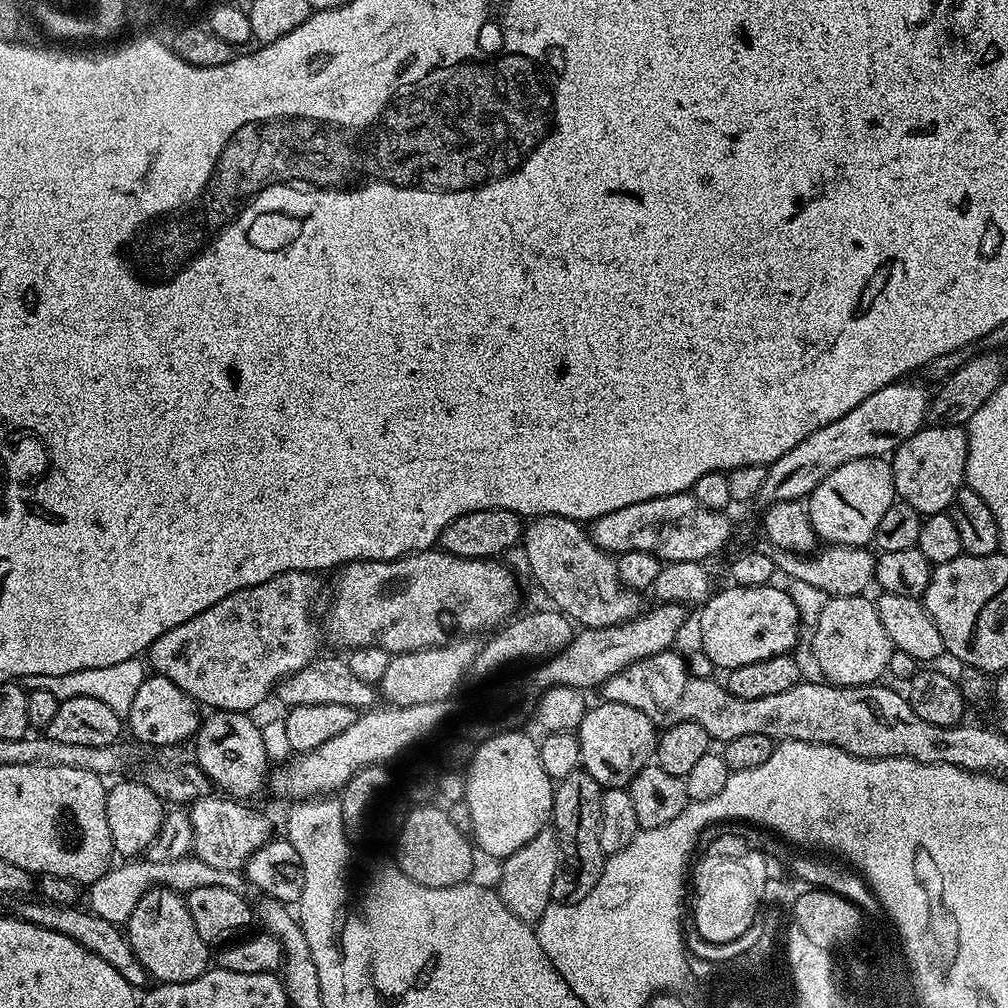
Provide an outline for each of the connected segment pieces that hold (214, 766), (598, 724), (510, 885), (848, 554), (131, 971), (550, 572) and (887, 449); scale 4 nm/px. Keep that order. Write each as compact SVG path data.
M212 710L207 713L201 719L200 722L200 728L196 731L195 737L194 737L194 745L196 744L196 757L194 757L194 763L197 768L200 768L202 771L205 772L206 775L208 775L213 781L216 780L218 783L220 783L219 791L223 793L223 795L233 799L233 800L239 800L241 802L248 802L251 801L251 796L256 796L259 794L260 791L265 791L266 788L266 781L270 775L270 761L268 759L268 751L270 749L270 744L266 741L264 741L264 732L262 729L259 728L258 725L255 724L254 721L252 721L253 717L249 715L247 712L222 712L219 710Z
M593 703L578 729L580 763L600 783L601 789L627 788L653 759L658 739L657 725L642 710L625 704Z
M544 828L522 850L514 850L514 854L503 857L500 868L500 900L520 920L535 922L542 918L549 904L553 903L552 887L554 878L560 869L560 843L556 837L555 828Z
M765 540L761 541L758 546L758 550L767 556L770 556L777 568L777 571L782 574L784 572L787 579L812 583L813 586L817 586L824 593L828 594L829 597L850 597L863 595L868 590L866 588L869 585L873 585L876 574L876 556L869 549L866 549L865 547L846 547L844 545L829 545L823 548L817 549L813 553L803 554L782 550L781 548L774 548L771 543Z
M32 898L21 899L24 901L20 904L20 912L18 911L19 919L30 922L34 926L42 926L46 930L54 930L54 934L66 934L66 938L74 938L74 942L78 942L78 946L86 946L86 950L90 950L90 954L98 954L98 958L110 962L110 966L114 966L114 970L118 970L118 974L122 974L122 978L126 978L126 982L131 988L144 990L149 987L149 974L142 966L142 962L138 962L125 929L121 925L100 918L98 914L89 911L84 906L50 904L38 898L35 898L36 900L28 899Z
M560 515L531 519L522 532L522 551L527 559L527 571L534 576L543 592L555 603L553 605L575 623L580 622L581 627L602 629L618 625L623 621L632 620L643 611L643 595L621 585L615 559L593 543L591 535L579 521Z
M908 383L887 384L882 390L870 394L866 402L858 402L850 414L842 414L838 422L830 422L830 426L814 430L814 434L810 434L810 438L802 438L794 450L782 454L782 458L767 465L766 483L760 491L759 503L767 506L779 500L803 501L811 496L822 478L826 478L826 474L834 474L838 466L846 466L846 462L854 462L858 458L884 458L895 452L902 442L925 427L929 419L929 390L923 388L923 383Z

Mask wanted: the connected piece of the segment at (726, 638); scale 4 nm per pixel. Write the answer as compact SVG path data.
M728 586L725 592L717 591L704 601L700 612L700 644L699 647L712 659L717 669L731 670L738 666L746 666L750 662L762 662L766 658L783 656L793 651L796 639L800 636L802 625L798 609L790 602L787 591L783 587L765 586L763 588L741 588Z

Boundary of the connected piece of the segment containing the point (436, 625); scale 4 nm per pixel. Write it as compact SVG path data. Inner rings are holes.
M443 550L413 552L401 560L359 560L346 564L335 573L336 585L332 588L326 636L341 644L344 650L378 646L393 654L437 648L457 638L472 638L477 635L475 632L487 633L517 615L520 588L515 575L517 573L499 559L467 560Z

